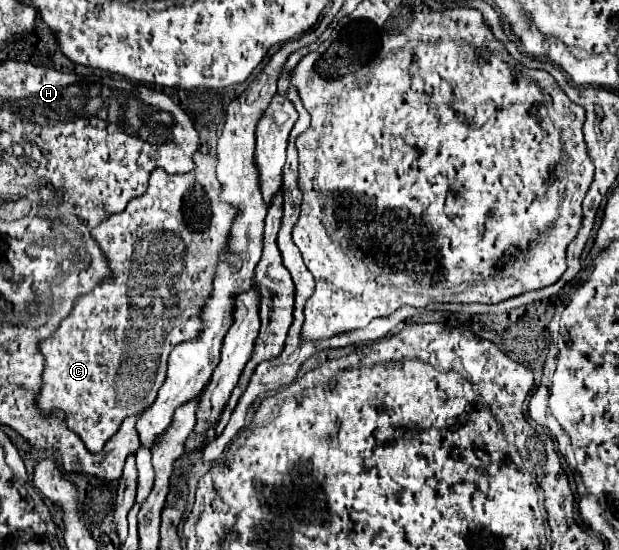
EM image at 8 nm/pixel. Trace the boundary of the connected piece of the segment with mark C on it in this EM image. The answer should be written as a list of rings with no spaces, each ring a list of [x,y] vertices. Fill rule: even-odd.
[[[196,152],[194,154],[194,164],[196,168],[188,174],[176,174],[176,176],[170,176],[166,172],[162,172],[162,168],[156,168],[152,174],[150,174],[150,182],[148,182],[148,190],[138,196],[138,198],[132,198],[126,206],[124,212],[120,214],[112,214],[112,216],[106,216],[94,230],[92,230],[92,238],[98,242],[100,250],[104,252],[106,260],[108,260],[108,266],[112,270],[112,276],[104,282],[100,282],[92,292],[88,294],[82,294],[78,296],[72,312],[60,322],[58,330],[46,338],[46,340],[40,340],[38,348],[46,360],[44,364],[44,372],[42,372],[42,388],[36,396],[36,408],[44,414],[44,416],[50,416],[54,410],[60,410],[64,412],[64,422],[66,426],[76,432],[80,436],[80,440],[84,442],[84,446],[90,450],[90,452],[100,452],[104,448],[104,444],[120,430],[120,424],[126,416],[138,416],[142,412],[146,412],[154,400],[156,400],[156,394],[160,390],[160,386],[164,384],[164,378],[166,378],[166,364],[168,364],[168,352],[172,352],[174,346],[182,344],[182,342],[190,342],[190,340],[196,340],[204,328],[202,320],[200,320],[200,314],[202,314],[202,308],[208,304],[210,296],[212,296],[212,282],[218,274],[218,264],[222,260],[222,256],[228,254],[228,236],[230,236],[230,226],[234,222],[234,218],[238,216],[238,210],[226,202],[220,200],[220,182],[216,178],[216,162],[218,158],[214,154],[202,154],[202,152]],[[142,230],[180,230],[178,232],[178,240],[172,244],[172,242],[162,242],[162,240],[154,240],[150,242],[150,248],[144,248],[142,250]]]

